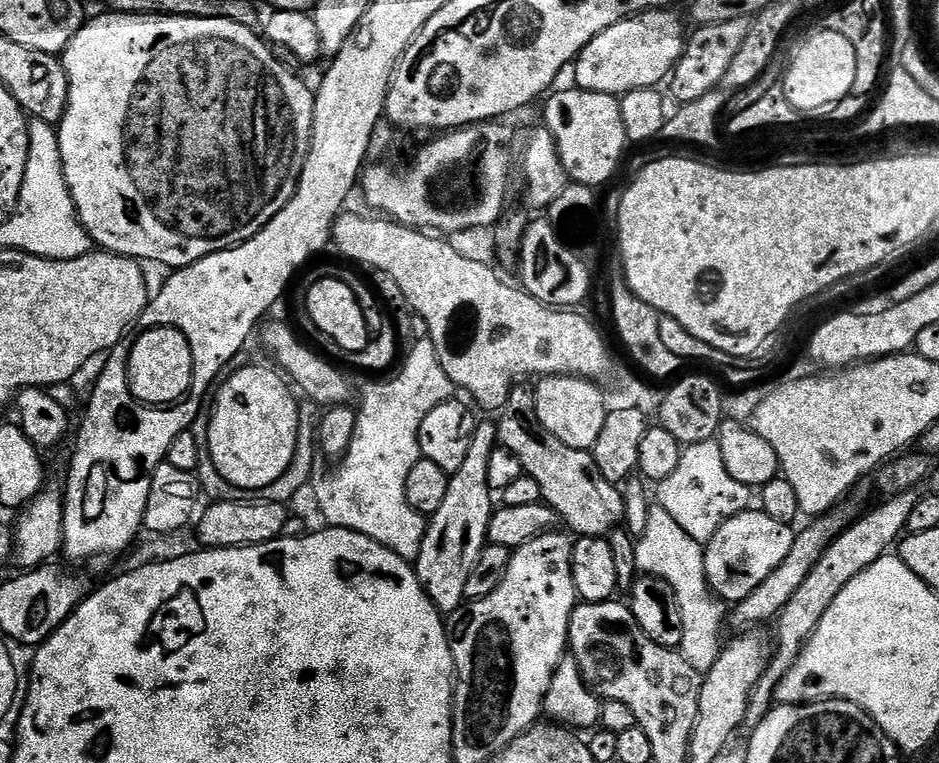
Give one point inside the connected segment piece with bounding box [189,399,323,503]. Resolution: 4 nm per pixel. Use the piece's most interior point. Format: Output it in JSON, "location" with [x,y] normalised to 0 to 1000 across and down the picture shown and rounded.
{"location":[226,634]}

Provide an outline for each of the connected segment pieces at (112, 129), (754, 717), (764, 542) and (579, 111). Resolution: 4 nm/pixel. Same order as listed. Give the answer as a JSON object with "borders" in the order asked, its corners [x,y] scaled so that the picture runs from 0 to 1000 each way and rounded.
{"borders":[[[[129,16],[110,20],[99,26],[97,22],[88,31],[66,69],[72,98],[72,138],[62,164],[70,244],[75,244],[79,270],[87,296],[98,308],[99,321],[126,336],[140,336],[150,343],[163,341],[166,346],[176,346],[179,354],[186,354],[201,351],[224,333],[251,325],[271,312],[271,307],[280,301],[315,253],[322,191],[332,186],[333,117],[328,117],[312,90],[297,80],[289,62],[276,46],[272,47],[268,37],[248,26],[214,21],[140,21]]],[[[974,644],[955,645],[945,651],[942,661],[934,663],[930,671],[924,671],[920,678],[908,680],[907,685],[896,697],[895,704],[871,731],[871,742],[858,752],[858,763],[850,768],[846,784],[837,789],[830,807],[824,814],[826,834],[824,828],[824,853],[822,866],[818,869],[818,877],[812,883],[807,899],[799,910],[799,920],[794,931],[791,953],[800,957],[806,954],[812,946],[814,937],[820,932],[824,923],[824,908],[826,896],[838,881],[839,874],[852,861],[852,855],[860,837],[867,831],[871,815],[875,815],[875,805],[884,799],[884,789],[897,779],[897,768],[905,763],[905,758],[914,758],[922,742],[931,742],[935,731],[947,727],[946,718],[960,706],[961,699],[967,691],[969,668],[973,668],[978,650]]],[[[813,668],[788,671],[782,679],[771,682],[750,720],[752,758],[758,775],[772,789],[794,784],[794,779],[799,779],[799,773],[817,758],[837,726],[841,726],[845,701],[840,688],[824,684],[824,679]]],[[[606,113],[602,121],[591,121],[578,132],[577,163],[586,170],[594,191],[602,225],[614,241],[636,244],[645,240],[655,228],[669,189],[667,170],[662,165],[659,130],[650,123],[629,121],[612,113]]]]}

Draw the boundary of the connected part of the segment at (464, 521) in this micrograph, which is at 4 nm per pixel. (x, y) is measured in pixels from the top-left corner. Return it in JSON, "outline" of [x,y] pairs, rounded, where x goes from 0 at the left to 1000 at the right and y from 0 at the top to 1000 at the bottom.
{"outline":[[[508,554],[505,579],[501,579],[501,590],[489,616],[478,623],[475,653],[452,693],[449,721],[441,735],[441,743],[454,779],[470,805],[486,802],[495,790],[496,761],[501,759],[501,747],[505,747],[515,714],[520,712],[526,646],[518,615],[522,611],[522,595],[526,595],[529,585],[529,557]]]}

